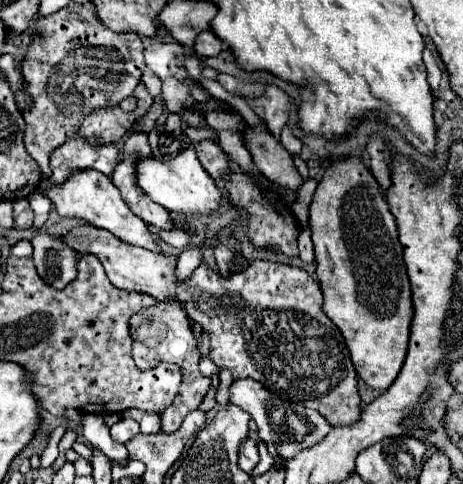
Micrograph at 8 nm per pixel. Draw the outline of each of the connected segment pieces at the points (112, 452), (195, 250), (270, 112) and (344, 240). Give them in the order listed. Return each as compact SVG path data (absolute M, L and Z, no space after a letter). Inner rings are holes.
M84 413L84 415L82 415L82 435L84 435L84 439L86 439L90 445L98 447L104 455L108 455L108 459L118 461L118 463L124 461L124 459L128 459L126 447L120 445L120 443L116 443L116 441L112 441L110 429L108 429L108 425L104 423L102 415Z
M196 245L196 247L188 247L188 251L184 251L176 263L176 281L188 281L192 277L192 271L200 265L202 253L204 253L206 245Z
M268 87L266 93L258 99L246 99L248 105L254 109L254 113L258 117L262 117L268 125L268 129L272 131L275 139L280 142L280 131L288 119L288 107L290 107L290 99L288 95L278 89L278 87Z
M358 157L334 161L326 169L326 175L310 203L310 215L310 233L318 263L316 275L324 297L323 311L346 339L358 377L372 389L386 391L402 369L412 321L410 283L402 259L402 247L398 241L394 215L390 213L386 197L380 191L376 179Z

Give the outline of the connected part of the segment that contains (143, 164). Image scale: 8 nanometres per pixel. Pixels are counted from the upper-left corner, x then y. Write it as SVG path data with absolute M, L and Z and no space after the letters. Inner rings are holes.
M189 126L185 132L191 140L190 147L186 151L178 153L176 157L172 157L168 161L160 161L154 155L150 155L150 157L140 157L136 161L136 183L154 203L166 207L168 211L174 211L182 217L210 215L220 207L222 193L214 185L214 179L200 165L196 153L194 153L194 145L202 139L211 139L214 131L209 127L198 129Z

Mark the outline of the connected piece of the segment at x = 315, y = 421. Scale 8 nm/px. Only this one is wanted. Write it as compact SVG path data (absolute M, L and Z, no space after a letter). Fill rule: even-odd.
M234 379L230 385L230 403L242 407L258 425L258 437L264 443L272 443L280 457L290 459L300 451L300 447L312 447L312 443L318 443L328 435L328 421L314 409L300 407L296 403L282 401L278 395L272 395L262 383L254 379Z

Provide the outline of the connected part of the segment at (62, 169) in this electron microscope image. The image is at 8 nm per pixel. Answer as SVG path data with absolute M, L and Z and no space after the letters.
M68 139L68 143L60 145L52 155L50 155L50 183L60 185L64 183L74 171L84 171L84 169L96 169L104 173L108 179L112 179L112 171L118 163L120 151L114 145L96 145L92 147L84 139Z

